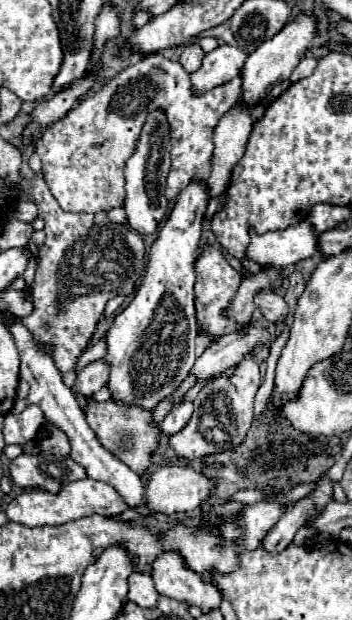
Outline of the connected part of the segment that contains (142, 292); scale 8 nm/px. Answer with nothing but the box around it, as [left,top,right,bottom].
[103,179,209,411]

